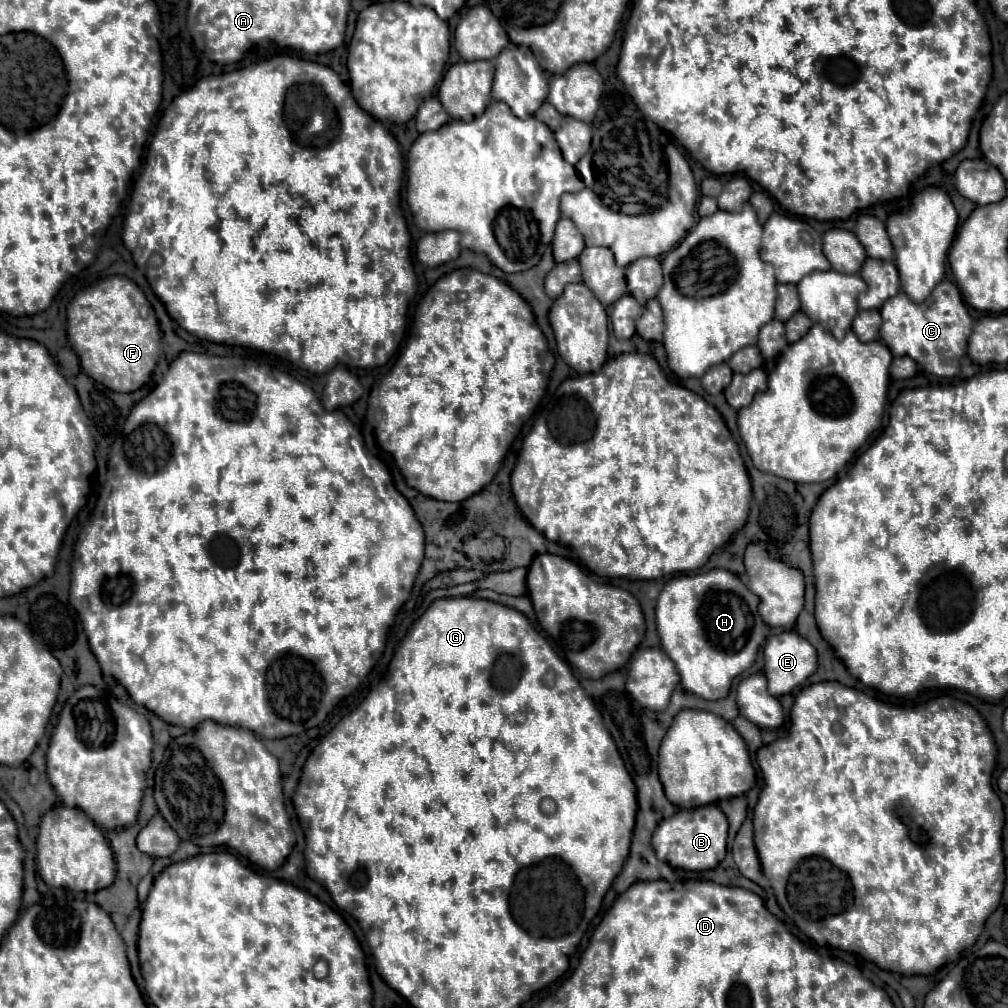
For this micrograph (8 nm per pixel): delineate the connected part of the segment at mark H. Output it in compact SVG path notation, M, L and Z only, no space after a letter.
M727 569L671 579L659 593L655 615L663 651L673 659L685 691L703 699L727 697L731 683L747 671L765 639L765 623L757 611L759 597Z

